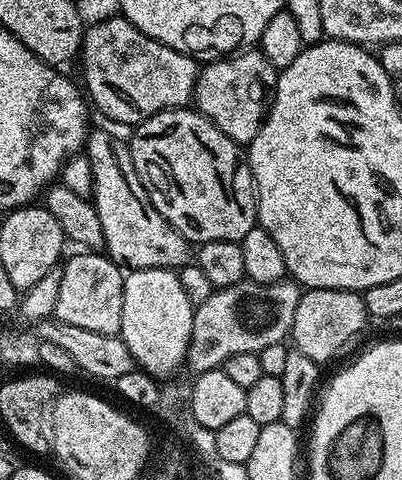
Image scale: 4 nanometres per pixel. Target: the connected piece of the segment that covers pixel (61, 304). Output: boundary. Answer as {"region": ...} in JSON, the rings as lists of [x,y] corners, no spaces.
{"region":[[[80,250],[77,253],[77,256],[69,255],[63,261],[55,319],[70,322],[70,326],[82,326],[82,330],[95,330],[98,334],[115,336],[122,326],[125,273],[121,265],[115,264],[99,251]]]}

